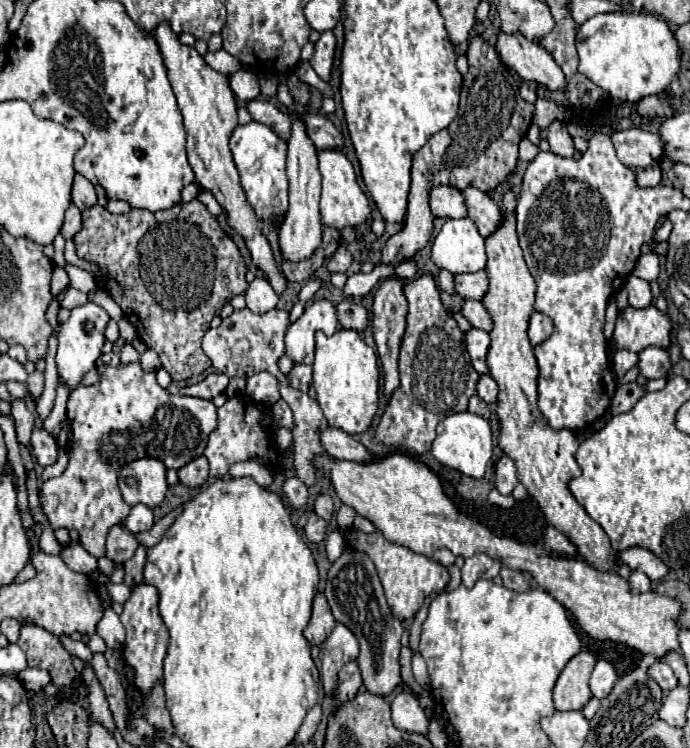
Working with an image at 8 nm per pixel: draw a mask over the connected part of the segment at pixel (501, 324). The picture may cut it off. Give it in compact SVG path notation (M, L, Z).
M512 192L504 194L502 200L504 208L506 208L506 216L502 226L486 240L486 254L488 254L488 264L486 264L486 272L490 276L490 288L486 292L486 296L482 298L482 304L486 306L486 310L492 314L494 320L494 328L490 332L492 344L488 350L488 372L490 376L496 380L500 394L498 394L498 418L500 418L500 438L498 444L504 450L504 454L508 458L514 460L516 468L518 468L518 480L520 484L526 486L528 494L538 502L540 510L544 512L546 520L560 530L562 534L566 534L576 546L578 546L578 556L584 558L588 564L592 564L596 570L606 572L612 570L612 546L610 540L606 536L606 532L586 514L586 510L576 502L576 498L572 496L568 484L572 478L580 476L580 468L574 460L574 454L580 446L580 442L576 440L574 432L562 428L562 430L554 430L548 420L544 420L542 412L538 410L538 364L536 364L536 356L534 356L534 346L528 340L528 320L534 312L534 294L536 294L536 284L534 278L524 262L522 250L518 246L518 238L516 238L516 218L514 218L514 210L516 210L516 198Z

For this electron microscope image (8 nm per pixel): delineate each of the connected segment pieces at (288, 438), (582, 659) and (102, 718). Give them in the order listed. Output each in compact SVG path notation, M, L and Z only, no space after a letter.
M283 427L275 430L275 444L280 450L288 448L290 442L292 442L292 433L290 430L286 430Z
M582 650L564 666L554 686L556 710L582 710L586 706L592 696L588 688L588 678L592 674L594 664L594 654Z
M86 666L82 670L82 678L84 678L86 688L88 688L88 706L92 710L92 720L104 724L110 732L114 732L114 718L112 718L106 694L104 694L94 670L90 666Z

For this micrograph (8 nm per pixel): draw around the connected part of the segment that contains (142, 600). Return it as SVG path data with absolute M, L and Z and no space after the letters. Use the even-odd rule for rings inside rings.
M136 586L132 596L124 604L124 612L120 616L126 628L126 642L124 642L124 662L134 670L134 688L146 696L152 692L156 682L162 682L162 662L166 656L168 646L168 630L158 614L158 590L154 586Z

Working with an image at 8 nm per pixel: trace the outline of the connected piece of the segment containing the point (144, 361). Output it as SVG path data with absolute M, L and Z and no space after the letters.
M146 348L146 352L140 358L140 364L146 372L156 372L160 368L160 358L156 356L156 352L152 352L152 348Z

